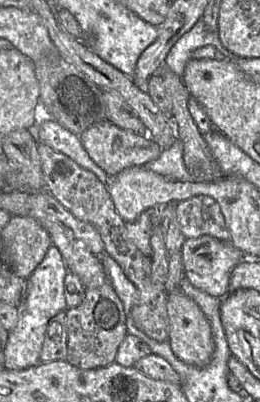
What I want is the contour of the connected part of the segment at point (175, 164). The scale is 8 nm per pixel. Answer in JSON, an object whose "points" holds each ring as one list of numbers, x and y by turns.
{"points":[[178,139,169,148,162,148,160,156,145,165,146,169,175,181,195,182,184,162,183,143]]}

